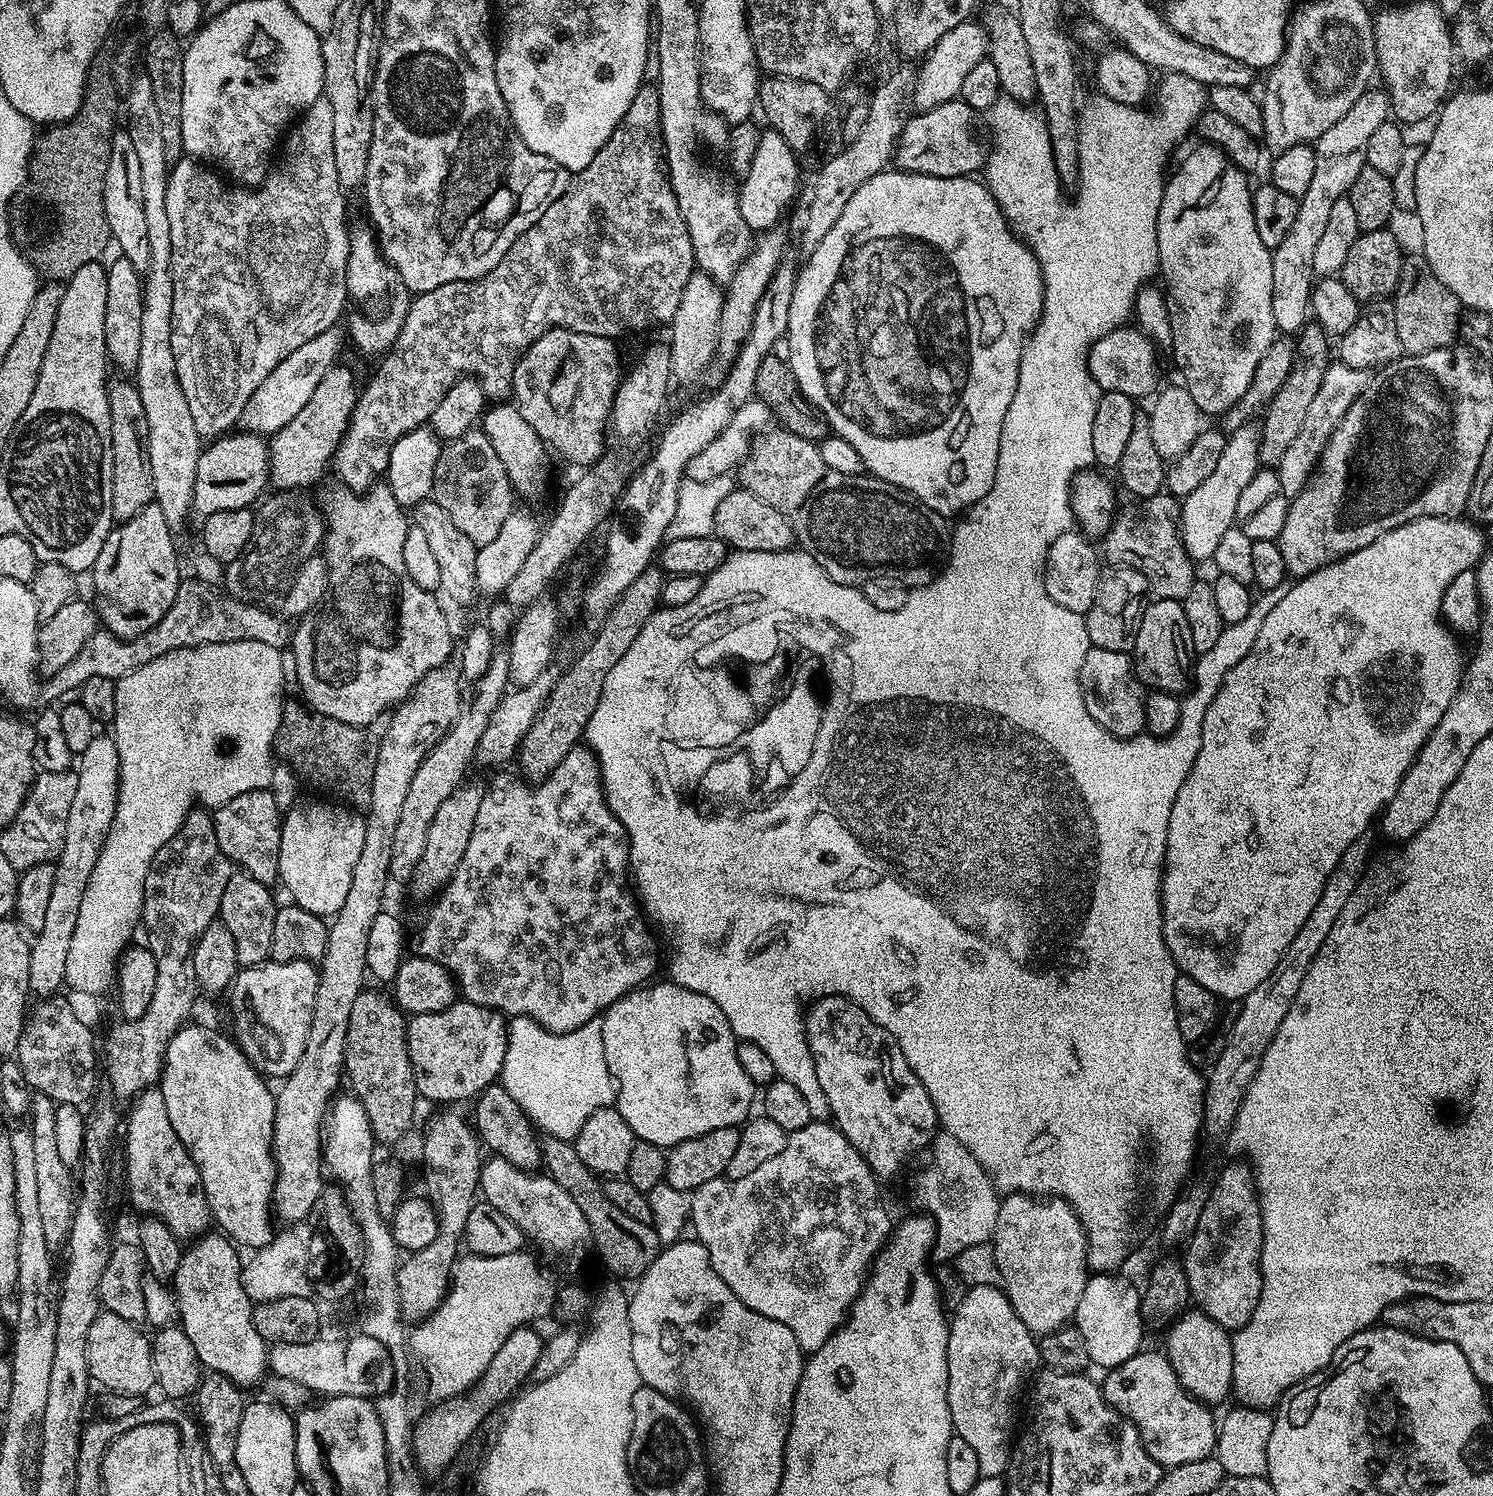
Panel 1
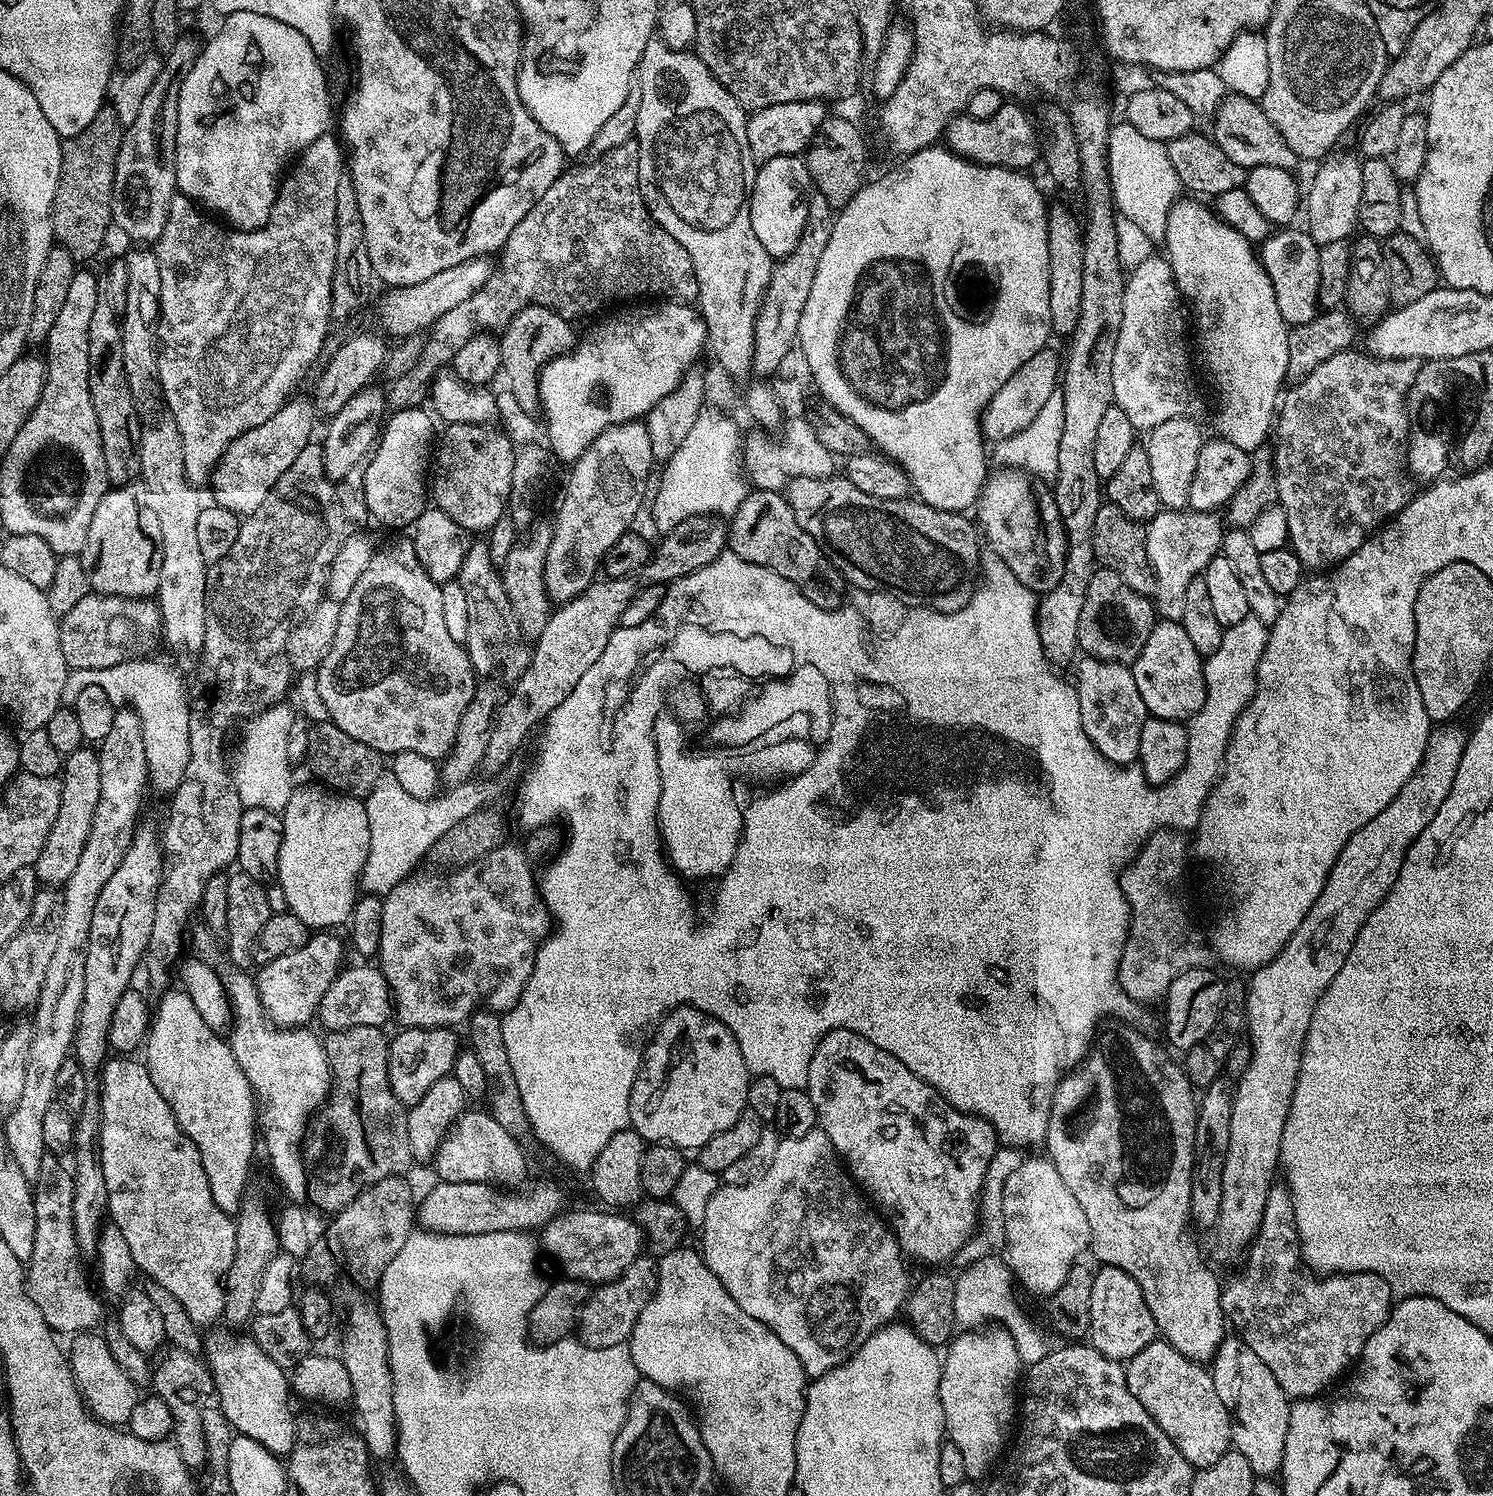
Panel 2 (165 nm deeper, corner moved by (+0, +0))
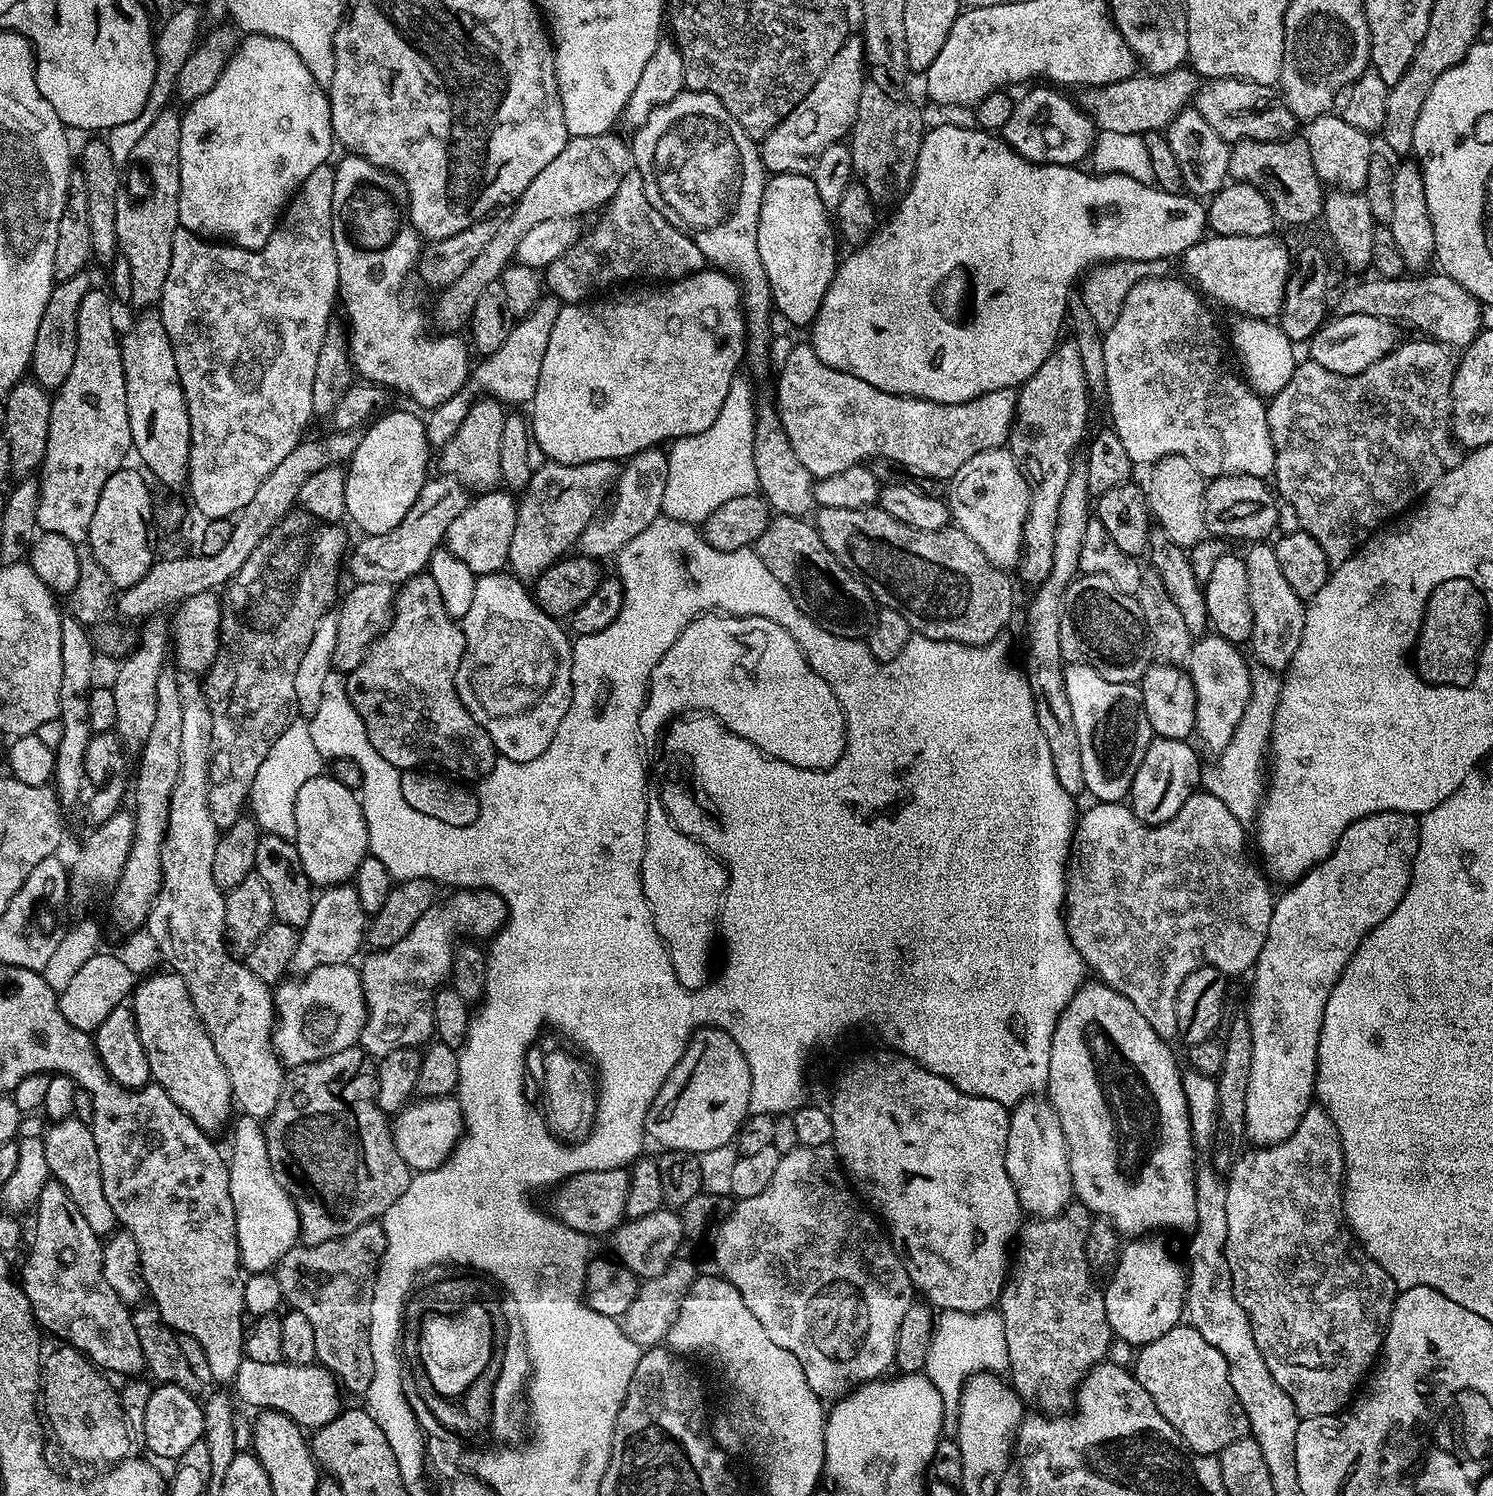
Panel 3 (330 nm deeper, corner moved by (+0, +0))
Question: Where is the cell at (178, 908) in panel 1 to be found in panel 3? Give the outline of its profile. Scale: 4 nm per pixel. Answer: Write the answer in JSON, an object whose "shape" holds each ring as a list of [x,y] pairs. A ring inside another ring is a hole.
{"shape":[[[320,522],[317,525],[317,528],[312,528],[305,534],[304,544],[284,544],[283,538],[277,534],[268,535],[253,550],[253,553],[243,563],[242,568],[234,574],[232,580],[222,588],[222,604],[227,610],[223,611],[220,616],[221,645],[216,663],[206,673],[206,679],[208,679],[208,684],[206,680],[206,695],[212,715],[212,762],[208,765],[208,805],[210,806],[210,818],[214,818],[216,827],[220,830],[234,826],[234,822],[245,813],[246,801],[249,799],[254,778],[258,774],[258,766],[262,766],[262,758],[266,758],[270,746],[276,741],[278,734],[282,734],[282,730],[290,723],[290,717],[293,715],[295,705],[294,678],[297,677],[298,664],[302,659],[302,654],[305,653],[306,646],[310,645],[319,620],[329,615],[331,608],[328,607],[331,606],[332,602],[334,604],[338,598],[338,592],[336,596],[336,582],[340,572],[342,576],[342,561],[345,559],[350,539],[348,540],[347,534],[340,529],[339,523]]]}

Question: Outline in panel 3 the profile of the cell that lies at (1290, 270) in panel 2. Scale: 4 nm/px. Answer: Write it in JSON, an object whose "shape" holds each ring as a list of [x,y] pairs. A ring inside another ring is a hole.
{"shape":[[[1205,235],[1183,252],[1183,275],[1209,301],[1217,300],[1244,318],[1271,321],[1284,309],[1284,291],[1293,275],[1292,256],[1284,249],[1283,242],[1276,239],[1275,235],[1258,238]]]}

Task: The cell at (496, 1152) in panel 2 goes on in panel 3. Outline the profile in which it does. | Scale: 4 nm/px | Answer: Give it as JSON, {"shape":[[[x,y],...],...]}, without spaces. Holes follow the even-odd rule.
{"shape":[[[455,1095],[413,1099],[395,1113],[392,1124],[394,1146],[398,1154],[402,1154],[402,1162],[406,1162],[413,1173],[434,1170],[439,1164],[443,1164],[463,1135],[464,1115]]]}

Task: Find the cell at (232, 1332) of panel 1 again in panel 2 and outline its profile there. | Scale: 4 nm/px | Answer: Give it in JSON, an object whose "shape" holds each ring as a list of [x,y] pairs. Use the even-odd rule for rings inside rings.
{"shape":[[[226,1331],[230,1332],[216,1332],[212,1337],[209,1335],[203,1350],[208,1370],[212,1374],[214,1396],[218,1401],[218,1407],[228,1420],[233,1433],[246,1438],[254,1438],[258,1446],[266,1446],[266,1450],[270,1450],[275,1456],[287,1457],[296,1441],[296,1421],[298,1419],[297,1413],[292,1413],[292,1404],[288,1401],[288,1396],[290,1397],[289,1373],[280,1368],[278,1362],[266,1358],[266,1354],[262,1354],[262,1350],[256,1345],[251,1335],[235,1336],[232,1333],[235,1331]]]}

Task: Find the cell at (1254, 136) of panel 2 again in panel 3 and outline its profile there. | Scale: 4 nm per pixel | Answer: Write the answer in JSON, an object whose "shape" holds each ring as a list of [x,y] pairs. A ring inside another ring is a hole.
{"shape":[[[1296,139],[1233,143],[1228,153],[1228,175],[1233,181],[1252,184],[1262,190],[1283,223],[1285,220],[1288,224],[1308,224],[1311,220],[1321,219],[1326,188],[1314,170],[1307,139]]]}

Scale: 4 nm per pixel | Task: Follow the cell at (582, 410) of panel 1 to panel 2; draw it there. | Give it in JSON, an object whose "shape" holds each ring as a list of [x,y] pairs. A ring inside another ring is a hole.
{"shape":[[[531,304],[518,314],[502,330],[500,341],[500,370],[508,379],[506,388],[514,394],[523,410],[535,413],[540,408],[540,372],[556,356],[572,351],[578,336],[572,333],[573,325],[564,320],[553,308]]]}

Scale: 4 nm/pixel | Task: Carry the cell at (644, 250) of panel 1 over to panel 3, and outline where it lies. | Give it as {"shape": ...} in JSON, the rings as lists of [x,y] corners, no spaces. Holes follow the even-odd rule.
{"shape":[[[628,170],[621,178],[617,192],[600,213],[600,221],[592,229],[585,231],[579,243],[570,246],[557,260],[546,269],[546,284],[551,295],[561,302],[584,302],[589,299],[588,292],[595,288],[604,288],[615,280],[640,280],[645,276],[648,282],[675,282],[705,267],[706,261],[702,250],[694,246],[694,242],[684,232],[679,232],[674,225],[666,222],[664,215],[646,198],[644,183],[635,170]]]}

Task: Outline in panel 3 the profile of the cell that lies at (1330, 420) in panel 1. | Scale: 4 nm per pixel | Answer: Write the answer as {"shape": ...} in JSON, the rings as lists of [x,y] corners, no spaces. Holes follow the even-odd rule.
{"shape":[[[1431,338],[1416,339],[1420,340],[1408,340],[1405,344],[1403,341],[1398,350],[1387,352],[1382,358],[1378,358],[1378,362],[1374,362],[1366,370],[1353,376],[1334,374],[1330,370],[1326,370],[1326,366],[1315,364],[1311,358],[1305,359],[1305,364],[1304,361],[1297,363],[1290,382],[1286,382],[1286,386],[1282,386],[1282,390],[1278,390],[1278,394],[1267,401],[1270,438],[1274,442],[1274,454],[1276,455],[1272,467],[1274,481],[1276,480],[1275,491],[1283,503],[1285,500],[1292,507],[1293,514],[1300,519],[1299,527],[1302,531],[1310,534],[1310,538],[1314,538],[1314,542],[1318,542],[1318,546],[1322,546],[1332,568],[1342,566],[1342,562],[1346,562],[1346,558],[1353,556],[1357,548],[1373,532],[1377,531],[1385,522],[1401,515],[1413,502],[1419,501],[1425,492],[1429,492],[1462,459],[1461,449],[1456,443],[1456,437],[1452,434],[1453,353],[1445,345],[1438,344]]]}

